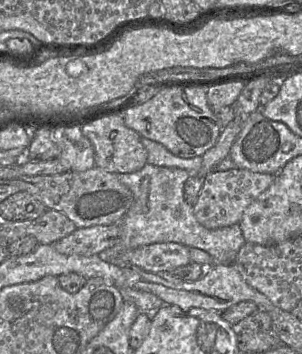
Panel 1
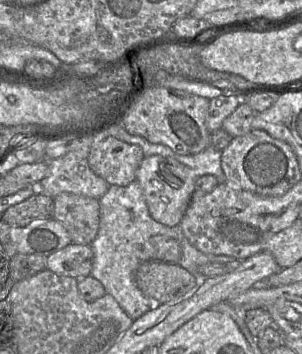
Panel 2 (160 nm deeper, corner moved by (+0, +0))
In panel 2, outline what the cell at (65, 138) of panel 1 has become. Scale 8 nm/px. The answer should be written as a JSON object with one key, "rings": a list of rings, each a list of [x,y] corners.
{"rings":[[[73,151],[49,160],[47,175],[38,184],[39,191],[54,198],[67,192],[100,199],[108,190],[108,183],[96,175],[88,164],[88,158]]]}

